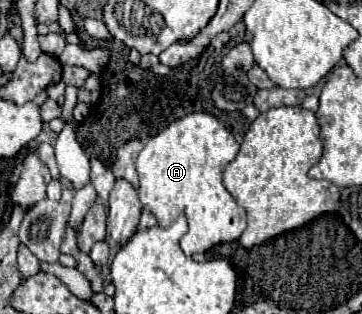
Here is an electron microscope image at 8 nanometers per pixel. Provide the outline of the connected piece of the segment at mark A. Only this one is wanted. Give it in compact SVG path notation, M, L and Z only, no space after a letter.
M189 113L177 121L173 121L169 127L165 127L161 133L151 137L143 151L137 157L137 173L139 173L139 199L147 211L155 215L159 225L169 225L179 213L185 213L189 231L181 237L181 249L185 255L203 253L211 249L217 243L235 241L241 237L241 233L247 227L245 211L237 205L233 195L223 185L223 169L237 157L239 143L231 135L231 131L225 129L213 115L209 113Z

